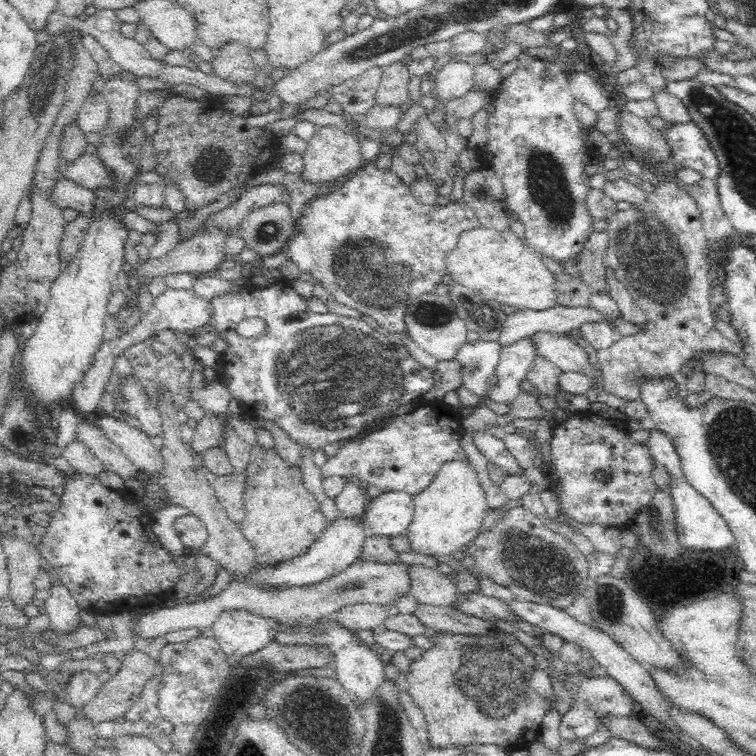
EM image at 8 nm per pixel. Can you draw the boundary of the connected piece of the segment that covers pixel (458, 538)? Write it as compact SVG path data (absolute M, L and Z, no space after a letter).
M444 462L435 477L426 490L413 497L413 518L404 535L410 539L414 552L424 556L458 554L478 535L482 521L492 509L482 484L479 484L478 474L469 462Z

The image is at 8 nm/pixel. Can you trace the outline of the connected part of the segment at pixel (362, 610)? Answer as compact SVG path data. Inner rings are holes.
M360 603L337 610L334 618L353 631L376 629L388 617L385 609L382 605Z

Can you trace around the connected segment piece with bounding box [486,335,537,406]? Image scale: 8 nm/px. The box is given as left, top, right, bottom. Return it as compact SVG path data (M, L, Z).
M532 335L503 346L495 370L498 380L494 385L487 386L489 399L509 406L521 393L521 380L526 378L536 356Z

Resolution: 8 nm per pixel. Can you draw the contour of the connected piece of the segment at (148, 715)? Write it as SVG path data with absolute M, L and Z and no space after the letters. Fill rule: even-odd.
M159 669L151 679L145 682L139 696L140 700L124 714L126 720L130 723L143 721L146 724L158 725L158 718L162 718L162 714L157 710L157 687L161 680L162 672Z

